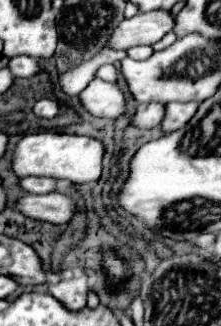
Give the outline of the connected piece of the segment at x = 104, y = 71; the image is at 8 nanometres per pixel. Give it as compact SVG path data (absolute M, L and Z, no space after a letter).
M105 64L105 66L101 66L97 70L97 78L107 80L107 82L117 82L119 80L119 72L117 72L117 68L113 64Z

